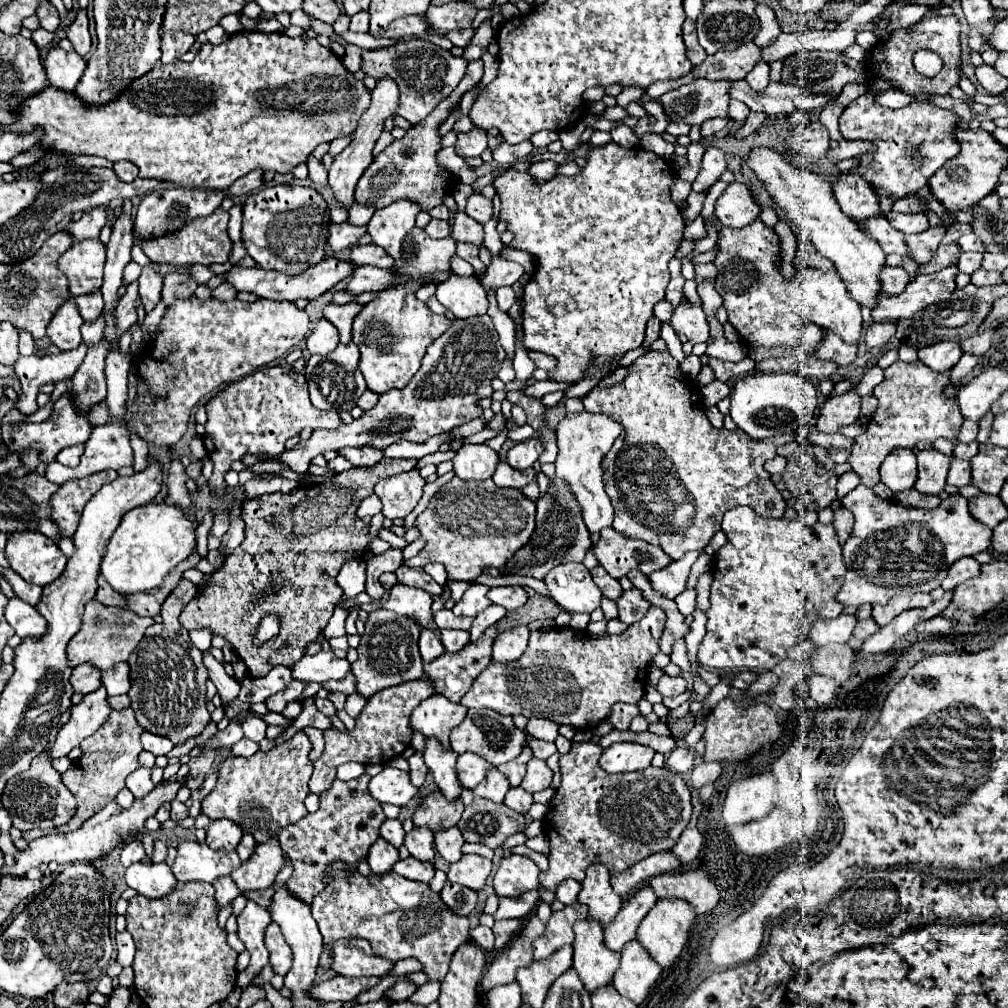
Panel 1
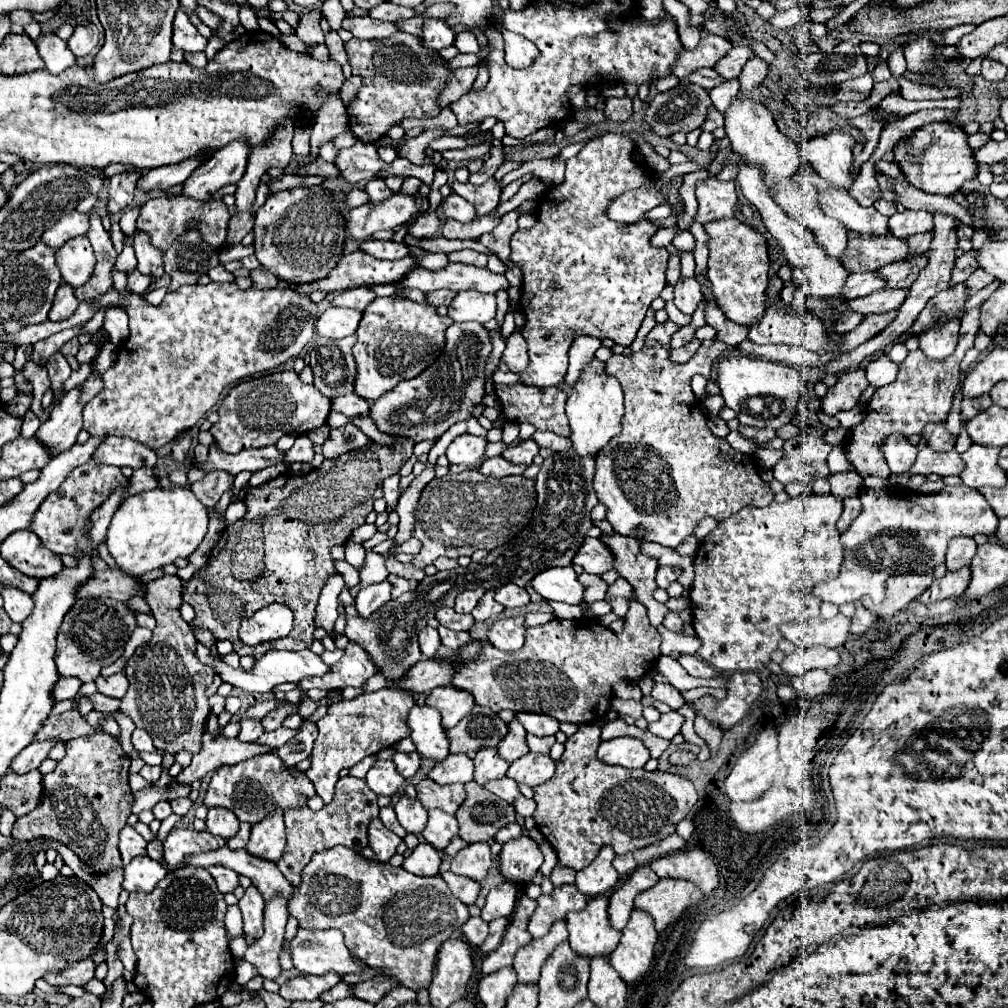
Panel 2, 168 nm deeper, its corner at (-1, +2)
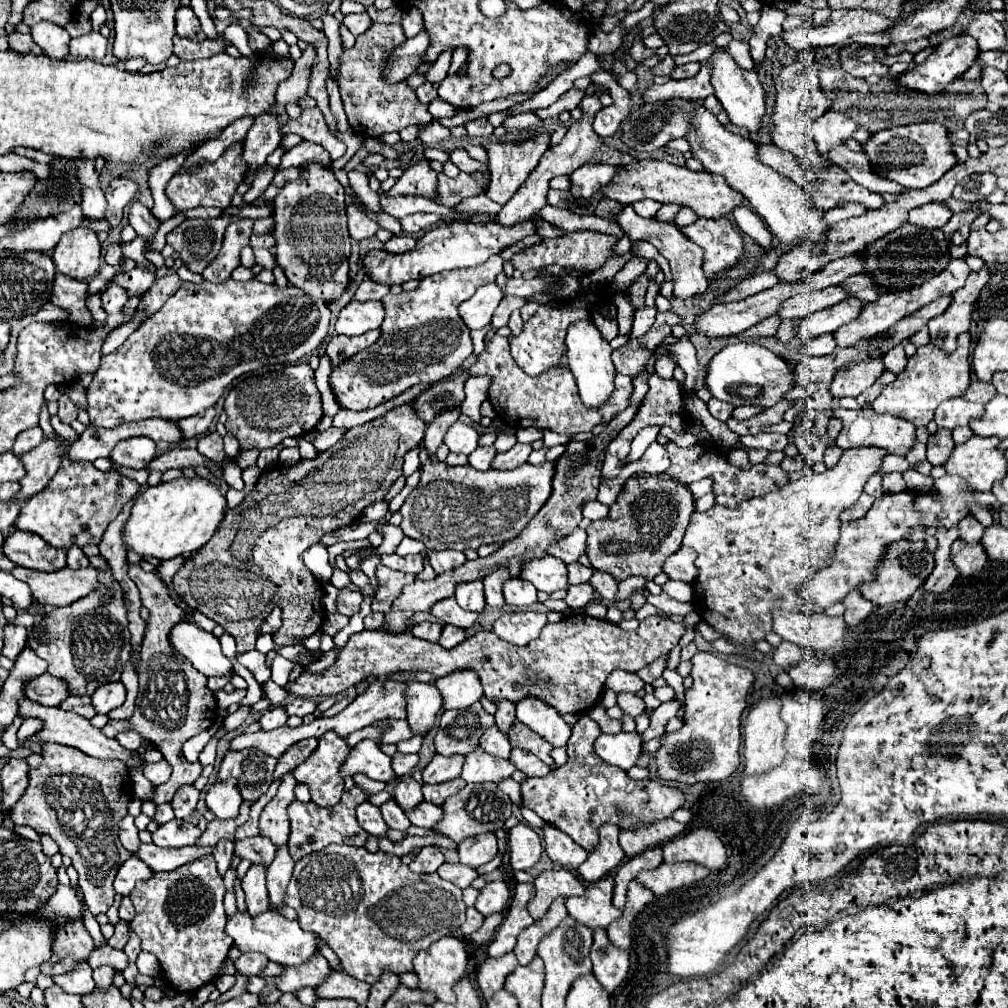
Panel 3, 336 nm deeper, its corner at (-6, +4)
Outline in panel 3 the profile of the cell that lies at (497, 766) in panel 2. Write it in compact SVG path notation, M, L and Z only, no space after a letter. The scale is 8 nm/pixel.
M490 726L486 728L486 732L480 736L480 746L492 754L492 756L500 756L500 758L510 758L510 742L508 742L508 736L504 732L498 730L498 726Z

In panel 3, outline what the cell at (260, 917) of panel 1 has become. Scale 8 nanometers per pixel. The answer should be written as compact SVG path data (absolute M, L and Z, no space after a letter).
M250 866L242 878L242 890L246 894L246 908L252 916L264 912L270 906L266 890L266 866Z

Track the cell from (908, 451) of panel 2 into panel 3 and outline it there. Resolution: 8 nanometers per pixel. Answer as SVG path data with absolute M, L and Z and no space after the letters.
M844 412L842 430L836 438L840 448L860 448L860 446L880 446L890 454L906 456L916 440L916 428L912 422L898 418L894 414L876 412Z

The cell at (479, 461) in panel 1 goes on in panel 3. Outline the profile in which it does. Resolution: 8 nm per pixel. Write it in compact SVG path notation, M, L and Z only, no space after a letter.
M456 420L446 436L444 436L444 444L450 448L450 452L462 452L462 454L470 454L474 450L474 446L478 446L478 432L462 422L462 420Z

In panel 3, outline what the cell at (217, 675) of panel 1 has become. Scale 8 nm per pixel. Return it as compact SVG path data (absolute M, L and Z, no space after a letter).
M212 738L212 740L204 746L204 750L200 752L200 762L202 762L202 766L214 764L214 760L216 760L216 746L218 746L218 738Z

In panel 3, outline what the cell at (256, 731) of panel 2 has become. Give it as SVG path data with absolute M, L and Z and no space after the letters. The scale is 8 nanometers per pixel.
M274 706L270 710L266 710L262 716L260 716L260 726L262 730L272 730L272 728L280 728L284 726L288 720L288 714L286 714L286 708L284 706Z

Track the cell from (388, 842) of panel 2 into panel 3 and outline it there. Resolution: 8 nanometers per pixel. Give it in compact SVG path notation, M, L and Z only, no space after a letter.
M362 802L362 804L356 808L356 818L358 818L360 826L362 826L368 834L372 834L372 836L378 836L378 838L380 838L380 836L384 836L386 830L388 830L388 826L386 826L386 822L384 822L384 818L382 818L380 808L374 806L372 802Z

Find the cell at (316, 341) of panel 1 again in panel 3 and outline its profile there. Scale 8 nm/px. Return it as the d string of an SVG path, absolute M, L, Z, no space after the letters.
M350 302L340 310L336 332L344 336L358 336L372 328L380 328L384 318L382 302Z

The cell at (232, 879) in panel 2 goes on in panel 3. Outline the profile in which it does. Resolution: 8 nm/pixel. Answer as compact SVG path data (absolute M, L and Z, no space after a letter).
M220 840L216 846L214 846L214 858L218 862L218 872L224 874L228 868L230 868L230 856L234 852L234 842L230 840Z

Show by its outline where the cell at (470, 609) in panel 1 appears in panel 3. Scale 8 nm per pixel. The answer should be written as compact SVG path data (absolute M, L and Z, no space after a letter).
M474 580L474 582L460 582L456 586L456 600L464 610L474 610L474 612L482 612L486 606L484 600L484 586L482 580Z

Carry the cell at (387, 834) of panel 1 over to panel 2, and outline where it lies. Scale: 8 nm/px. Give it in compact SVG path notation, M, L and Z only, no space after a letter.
M389 806L389 808L381 808L381 812L379 812L379 818L381 818L381 822L385 824L385 828L389 828L391 832L395 832L399 838L403 838L407 832L403 830L403 826L399 824L399 820L397 820L397 814L395 814L395 810Z

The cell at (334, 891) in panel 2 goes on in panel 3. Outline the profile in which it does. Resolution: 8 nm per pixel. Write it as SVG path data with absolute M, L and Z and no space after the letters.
M330 844L322 850L302 856L294 866L284 904L296 910L302 930L316 932L328 942L328 946L336 952L344 974L368 984L374 984L384 970L394 974L410 972L414 954L426 950L442 936L458 936L458 928L466 920L466 906L458 886L442 880L438 874L412 872L400 862L400 856L396 854L382 850L370 854L366 848L354 848L346 844Z

